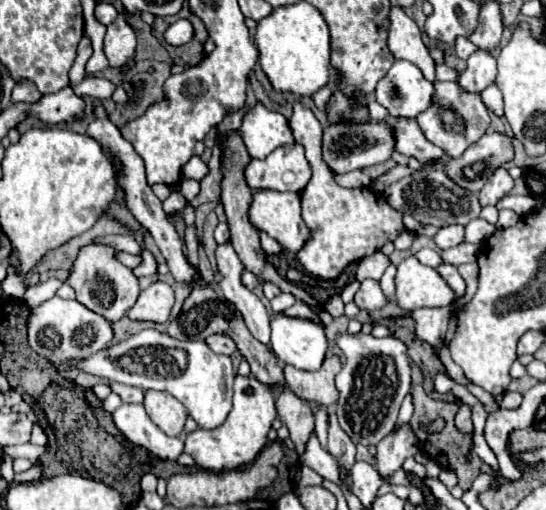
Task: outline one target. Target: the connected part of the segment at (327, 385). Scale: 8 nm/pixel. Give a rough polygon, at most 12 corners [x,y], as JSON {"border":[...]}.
{"border":[[336,355],[318,371],[284,367],[288,387],[302,399],[330,407],[342,369]]}

